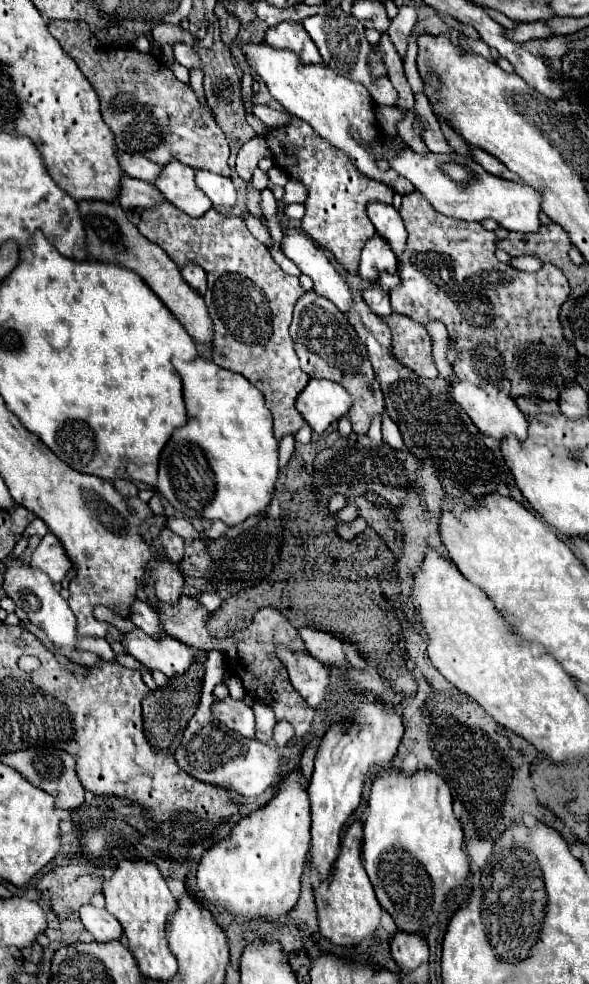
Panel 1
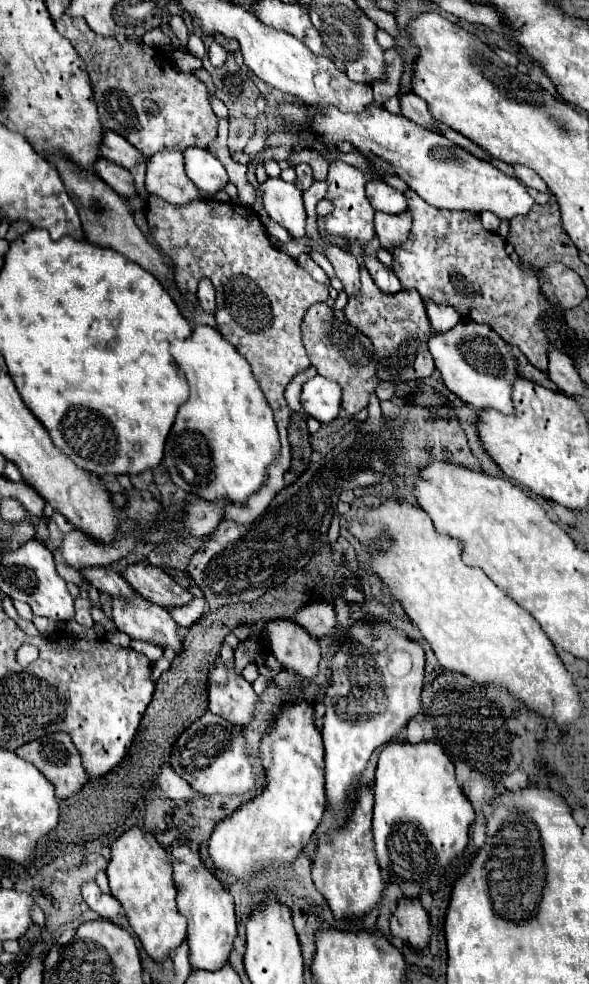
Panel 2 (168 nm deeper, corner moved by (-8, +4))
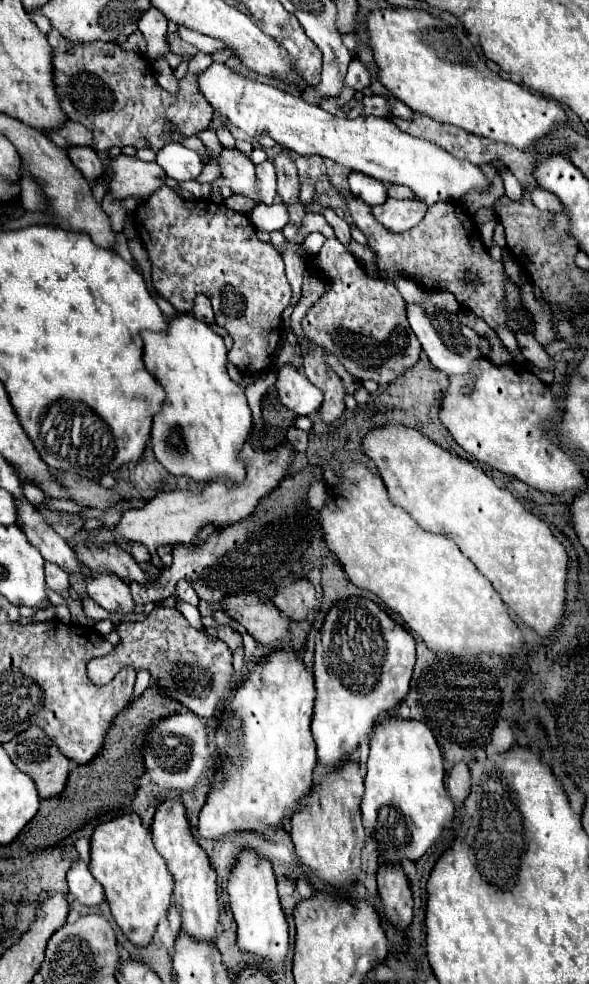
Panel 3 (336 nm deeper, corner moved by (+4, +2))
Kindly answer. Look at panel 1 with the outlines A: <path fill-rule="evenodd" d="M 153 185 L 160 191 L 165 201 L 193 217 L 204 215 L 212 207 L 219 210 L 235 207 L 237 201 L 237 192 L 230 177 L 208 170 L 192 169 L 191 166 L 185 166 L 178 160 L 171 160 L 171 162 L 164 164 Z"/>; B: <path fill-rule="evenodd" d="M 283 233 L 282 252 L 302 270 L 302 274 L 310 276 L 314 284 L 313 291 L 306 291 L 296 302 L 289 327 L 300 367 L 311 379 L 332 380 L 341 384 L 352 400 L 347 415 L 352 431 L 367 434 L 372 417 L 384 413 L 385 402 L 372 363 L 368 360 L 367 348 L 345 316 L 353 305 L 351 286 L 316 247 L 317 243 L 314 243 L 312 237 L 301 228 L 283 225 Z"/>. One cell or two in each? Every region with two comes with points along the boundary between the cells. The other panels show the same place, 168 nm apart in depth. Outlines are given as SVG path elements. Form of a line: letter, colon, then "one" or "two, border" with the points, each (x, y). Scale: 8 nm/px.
A: two, border (195, 169), (194, 184), (211, 201), (213, 206)
B: two, border (312, 291), (329, 299), (344, 315)

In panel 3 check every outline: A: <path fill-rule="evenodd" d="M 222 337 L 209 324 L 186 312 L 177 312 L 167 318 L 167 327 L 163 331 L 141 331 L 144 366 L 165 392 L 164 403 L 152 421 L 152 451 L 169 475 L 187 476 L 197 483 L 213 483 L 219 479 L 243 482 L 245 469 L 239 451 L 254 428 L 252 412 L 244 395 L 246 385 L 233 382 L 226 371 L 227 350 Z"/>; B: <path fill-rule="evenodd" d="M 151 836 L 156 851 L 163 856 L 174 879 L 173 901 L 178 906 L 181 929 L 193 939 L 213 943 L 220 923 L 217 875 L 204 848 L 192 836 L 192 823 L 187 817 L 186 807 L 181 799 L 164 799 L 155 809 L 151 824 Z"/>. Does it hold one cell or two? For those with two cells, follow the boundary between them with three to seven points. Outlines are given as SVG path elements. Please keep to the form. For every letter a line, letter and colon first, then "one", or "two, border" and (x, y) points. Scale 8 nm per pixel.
A: one
B: one

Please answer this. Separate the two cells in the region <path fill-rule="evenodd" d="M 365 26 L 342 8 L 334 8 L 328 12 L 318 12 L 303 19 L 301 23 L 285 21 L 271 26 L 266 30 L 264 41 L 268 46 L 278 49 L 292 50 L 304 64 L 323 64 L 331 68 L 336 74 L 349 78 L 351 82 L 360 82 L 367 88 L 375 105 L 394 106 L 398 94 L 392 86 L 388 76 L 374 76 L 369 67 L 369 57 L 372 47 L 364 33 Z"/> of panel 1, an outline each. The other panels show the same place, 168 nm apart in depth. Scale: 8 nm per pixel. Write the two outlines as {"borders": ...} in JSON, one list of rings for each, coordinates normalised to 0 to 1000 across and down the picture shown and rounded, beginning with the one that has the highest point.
{"borders":[[[[567,8],[567,10],[557,10],[557,12],[540,12],[540,14],[525,16],[514,19],[511,24],[537,45],[540,52],[543,52],[543,58],[557,69],[562,69],[577,77],[593,79],[596,83],[618,85],[637,107],[672,109],[676,96],[659,77],[630,75],[626,58],[633,47],[625,44],[621,37],[618,37],[620,26],[596,12],[586,12],[581,8]]],[[[484,21],[460,26],[450,33],[448,42],[455,47],[472,50],[496,51],[516,65],[548,65],[537,45],[520,33],[516,26],[503,21]]]]}

